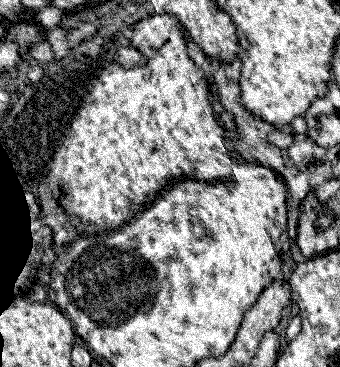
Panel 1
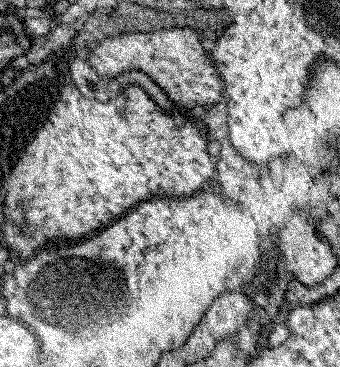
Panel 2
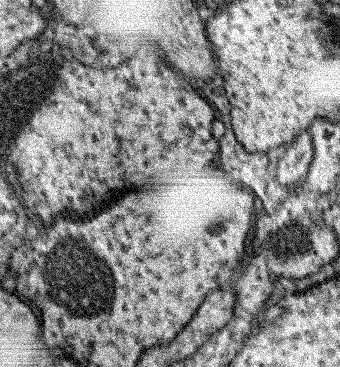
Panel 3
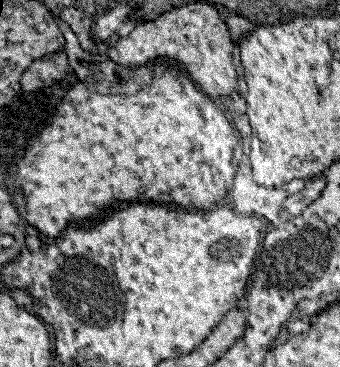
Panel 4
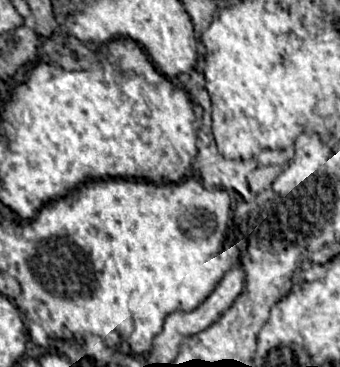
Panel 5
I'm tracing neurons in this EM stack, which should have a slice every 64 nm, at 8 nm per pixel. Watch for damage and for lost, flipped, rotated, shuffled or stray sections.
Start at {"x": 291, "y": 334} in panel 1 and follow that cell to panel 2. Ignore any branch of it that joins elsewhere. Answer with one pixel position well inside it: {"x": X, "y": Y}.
{"x": 281, "y": 333}

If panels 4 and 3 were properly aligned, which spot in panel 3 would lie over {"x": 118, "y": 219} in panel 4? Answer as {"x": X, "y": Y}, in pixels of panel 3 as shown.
{"x": 106, "y": 206}

